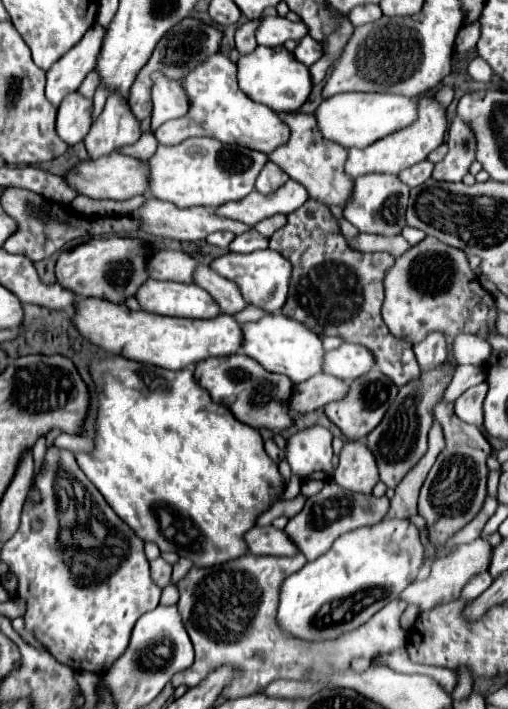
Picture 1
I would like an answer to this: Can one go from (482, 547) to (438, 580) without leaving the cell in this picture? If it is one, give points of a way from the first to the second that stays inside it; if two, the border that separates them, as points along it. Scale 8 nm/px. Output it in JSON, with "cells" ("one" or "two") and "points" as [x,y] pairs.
{"cells":"one","points":[[460,564]]}

